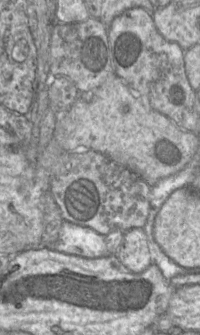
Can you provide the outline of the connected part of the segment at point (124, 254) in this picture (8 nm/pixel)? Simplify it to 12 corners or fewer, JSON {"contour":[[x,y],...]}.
{"contour":[[143,228],[125,231],[115,255],[133,273],[153,264]]}

